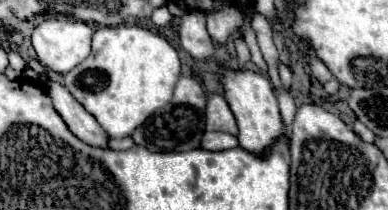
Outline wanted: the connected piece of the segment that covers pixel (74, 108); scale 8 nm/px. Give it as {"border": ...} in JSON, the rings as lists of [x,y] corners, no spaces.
{"border":[[[49,82],[47,84],[47,94],[53,100],[55,110],[63,116],[65,124],[79,136],[79,140],[97,146],[97,148],[107,148],[107,132],[99,126],[99,122],[67,92],[67,88],[59,82]]]}

